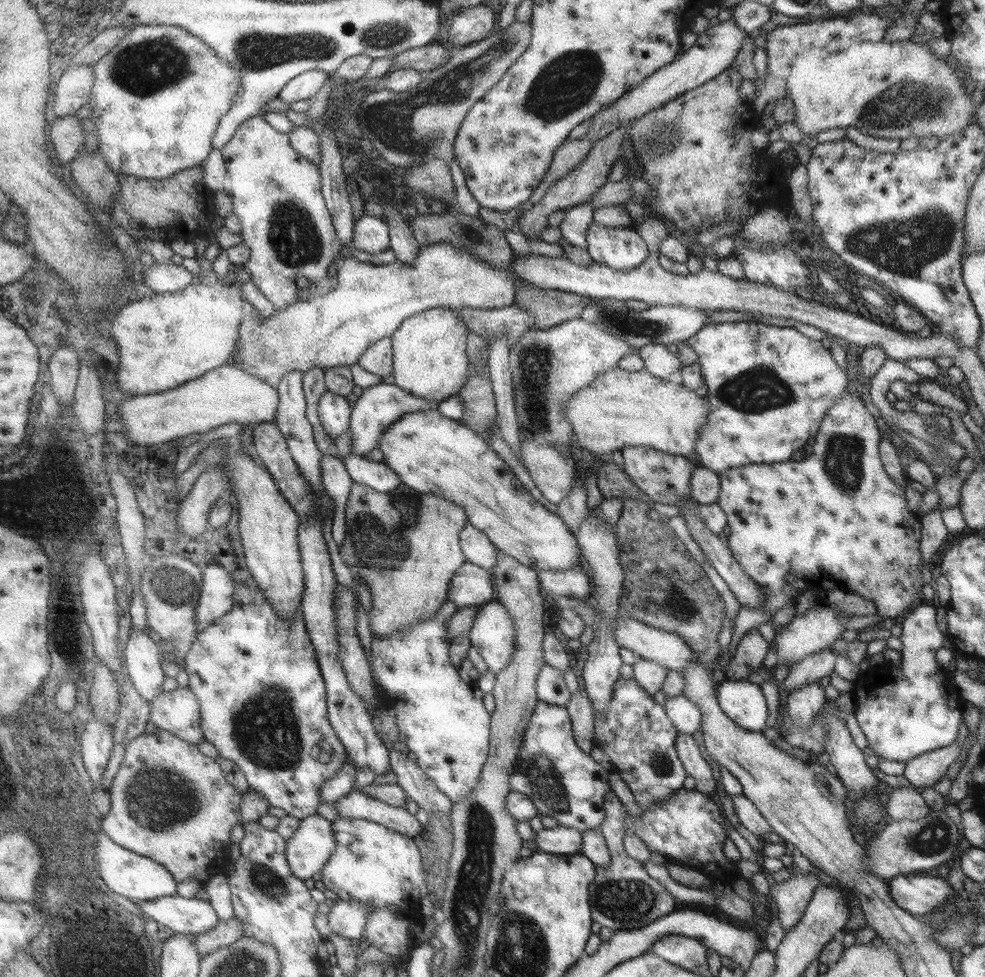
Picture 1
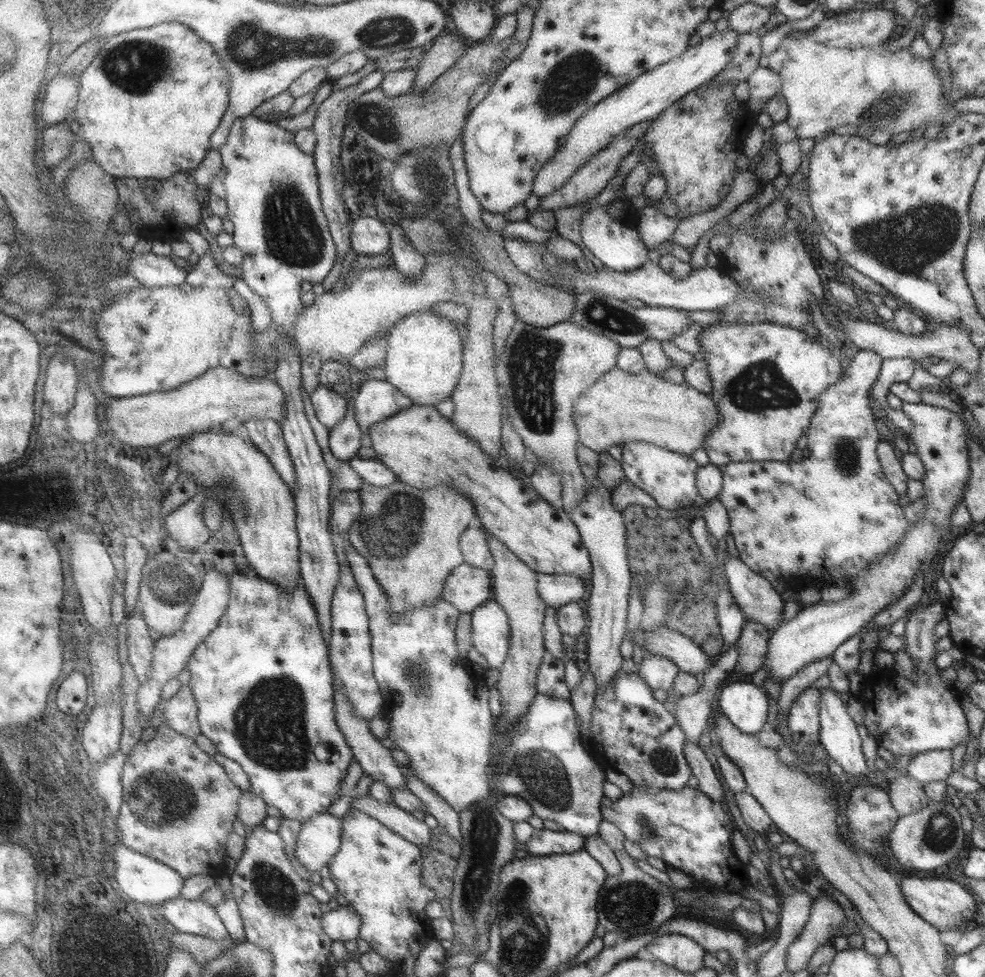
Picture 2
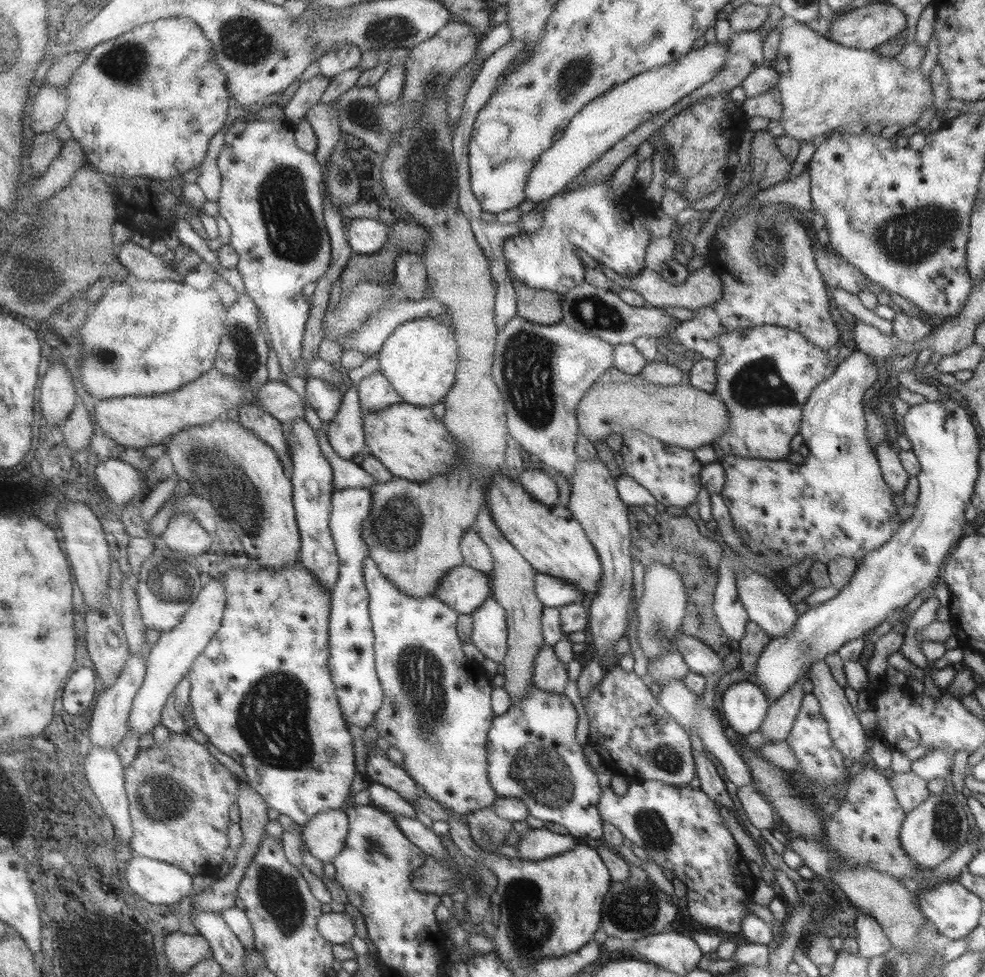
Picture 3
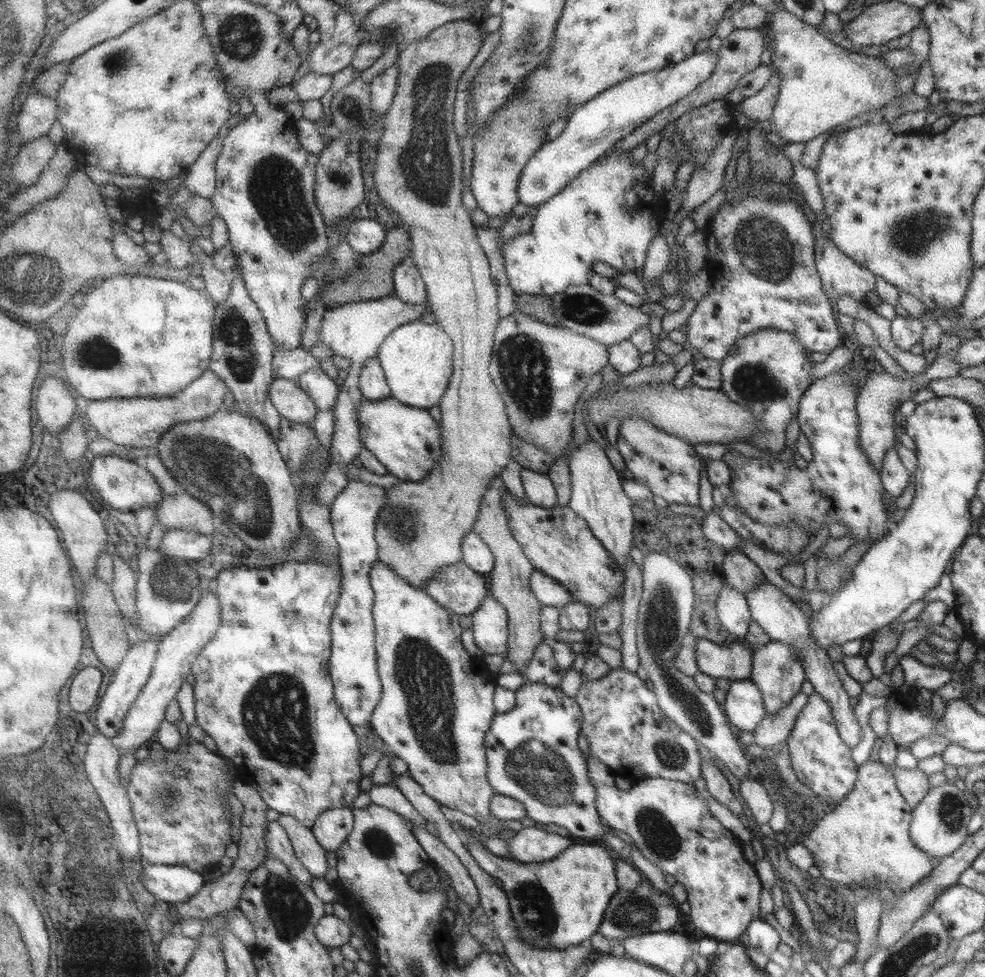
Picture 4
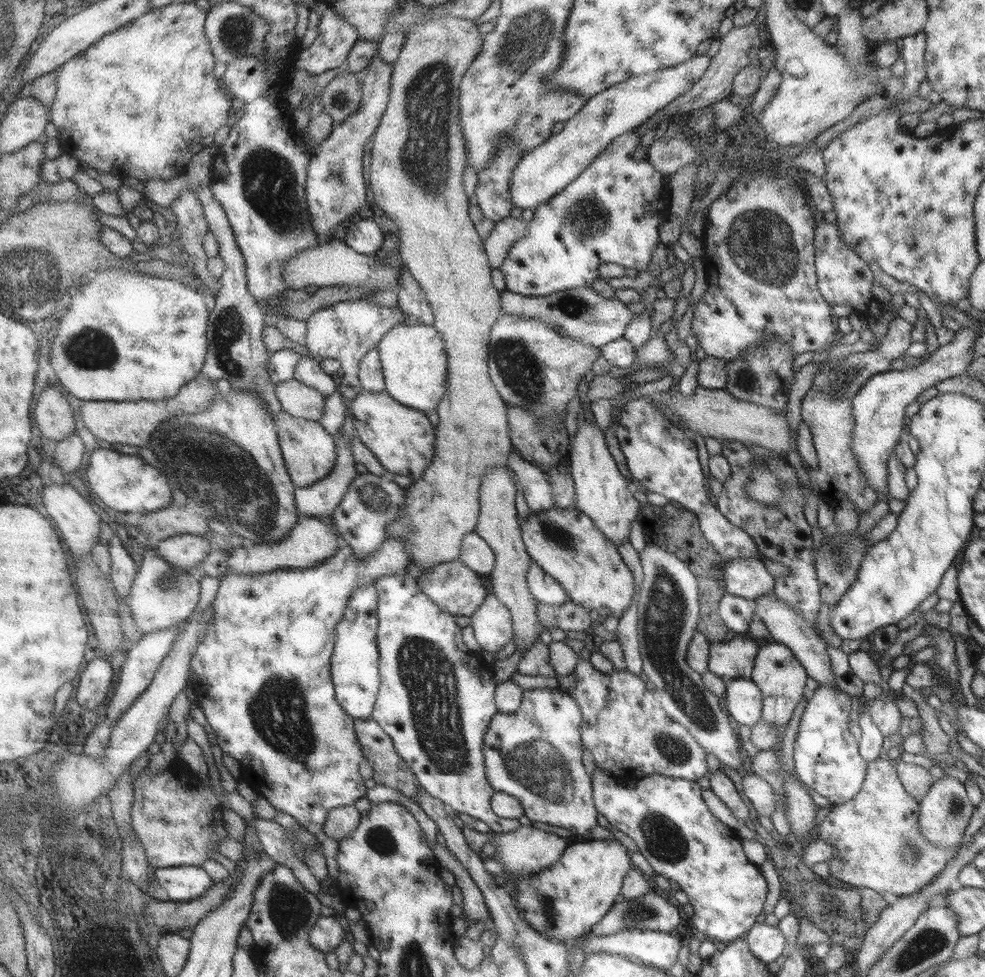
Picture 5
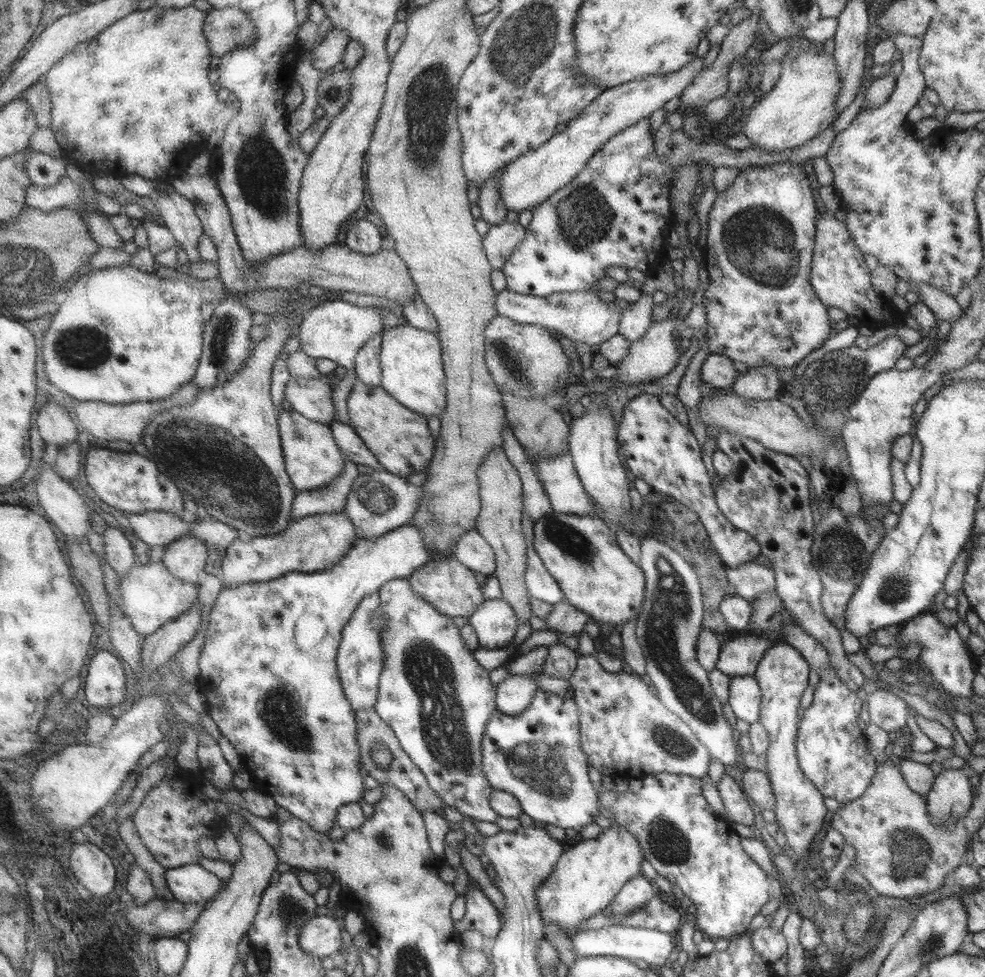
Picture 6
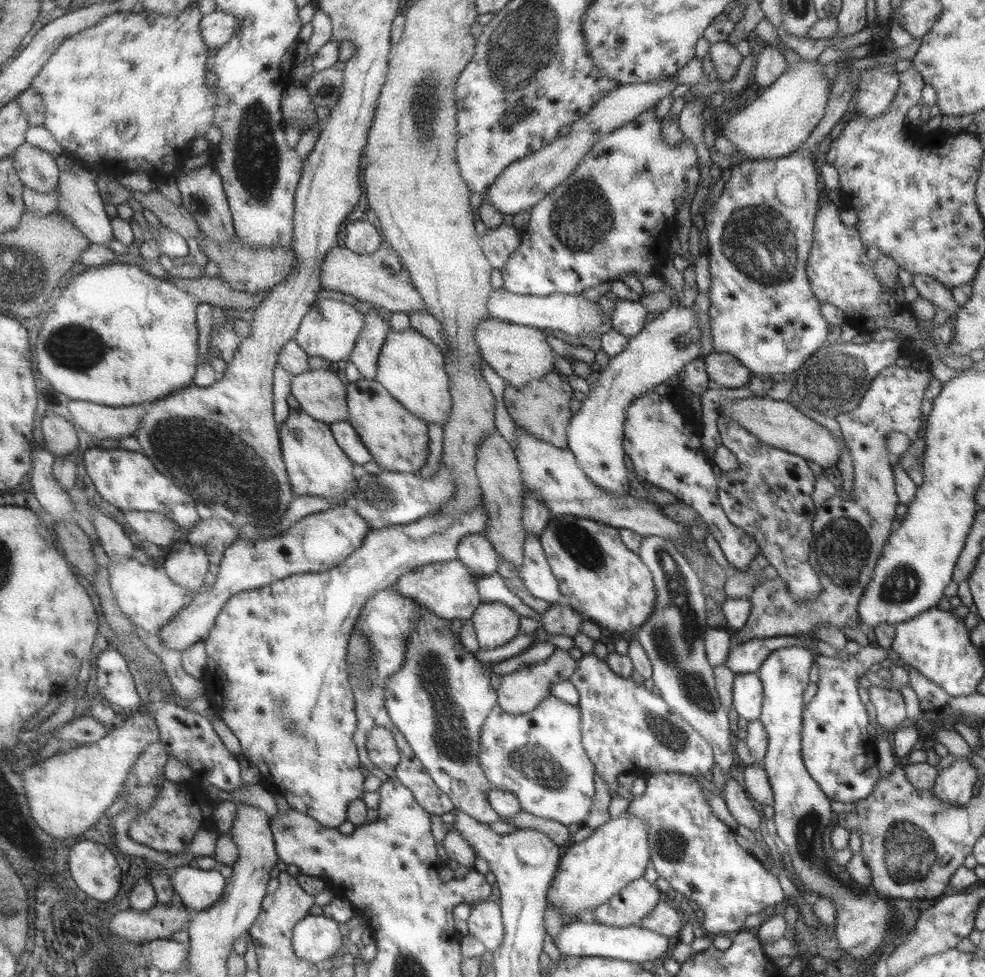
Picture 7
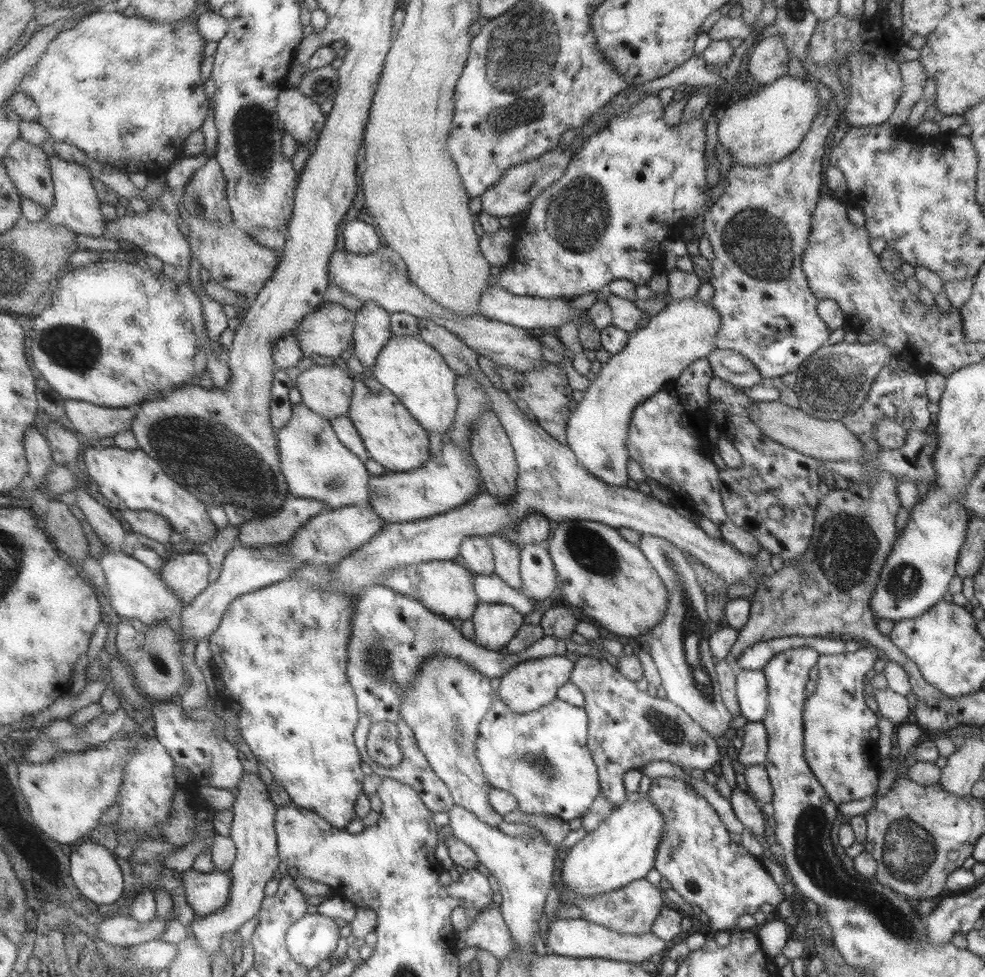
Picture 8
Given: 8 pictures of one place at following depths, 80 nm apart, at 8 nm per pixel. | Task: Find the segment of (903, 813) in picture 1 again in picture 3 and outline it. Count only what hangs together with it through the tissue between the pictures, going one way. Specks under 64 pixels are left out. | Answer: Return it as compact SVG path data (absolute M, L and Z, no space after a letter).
M911 771L889 774L888 782L903 813L917 808L929 796L926 780Z

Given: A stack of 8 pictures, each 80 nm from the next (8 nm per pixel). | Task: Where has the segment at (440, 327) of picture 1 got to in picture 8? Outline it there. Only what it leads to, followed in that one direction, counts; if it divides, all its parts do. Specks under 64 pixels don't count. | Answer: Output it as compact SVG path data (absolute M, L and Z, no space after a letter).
M391 335L377 354L371 371L371 378L391 391L409 415L427 432L446 436L457 408L458 398L454 391L457 376L429 344L420 337Z

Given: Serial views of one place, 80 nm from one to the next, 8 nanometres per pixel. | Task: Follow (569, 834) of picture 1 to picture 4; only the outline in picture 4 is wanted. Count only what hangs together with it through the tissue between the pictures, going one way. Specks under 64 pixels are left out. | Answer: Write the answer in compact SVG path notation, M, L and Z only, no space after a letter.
M523 828L508 840L508 860L523 864L539 864L553 860L571 845L568 837L563 837L541 828Z

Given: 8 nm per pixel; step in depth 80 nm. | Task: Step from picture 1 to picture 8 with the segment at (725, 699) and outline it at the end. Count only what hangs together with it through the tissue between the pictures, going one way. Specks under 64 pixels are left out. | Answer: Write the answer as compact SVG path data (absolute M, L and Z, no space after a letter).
M733 664L736 674L735 696L741 716L759 722L766 709L766 680L762 670L743 670Z

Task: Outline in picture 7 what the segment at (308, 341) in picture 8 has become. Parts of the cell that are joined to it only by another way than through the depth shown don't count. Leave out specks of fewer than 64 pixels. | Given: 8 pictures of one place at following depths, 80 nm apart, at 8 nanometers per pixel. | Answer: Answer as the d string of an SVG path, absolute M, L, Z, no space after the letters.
M322 299L305 313L295 332L295 343L308 357L325 358L334 365L345 365L349 362L353 345L365 326L364 314L353 305L335 299Z

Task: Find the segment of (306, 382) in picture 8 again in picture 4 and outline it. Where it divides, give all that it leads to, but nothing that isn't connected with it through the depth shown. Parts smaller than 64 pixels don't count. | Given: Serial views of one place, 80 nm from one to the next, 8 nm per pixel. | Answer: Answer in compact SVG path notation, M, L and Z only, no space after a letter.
M274 379L267 387L267 394L268 399L275 405L280 419L308 424L317 414L313 401L294 380Z

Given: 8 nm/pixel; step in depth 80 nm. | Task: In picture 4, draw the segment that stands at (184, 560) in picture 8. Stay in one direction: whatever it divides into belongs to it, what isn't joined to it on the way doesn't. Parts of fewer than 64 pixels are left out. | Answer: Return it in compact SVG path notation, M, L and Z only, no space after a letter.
M167 529L162 536L161 546L167 557L183 559L188 563L200 563L210 553L208 535L185 529Z

